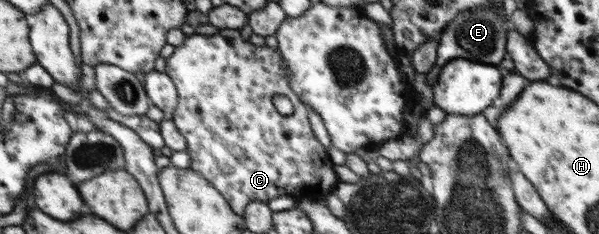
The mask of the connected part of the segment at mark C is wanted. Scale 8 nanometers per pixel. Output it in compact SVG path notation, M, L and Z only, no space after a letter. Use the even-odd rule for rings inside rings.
M222 29L218 33L213 35L201 35L194 34L186 36L184 43L180 47L176 47L172 56L166 61L166 72L171 80L175 83L177 95L178 95L178 106L170 118L176 129L186 139L186 149L192 160L192 165L189 169L192 169L195 173L198 173L203 179L208 180L223 196L228 205L232 208L234 213L243 216L245 213L246 206L251 201L270 201L275 197L291 195L296 200L308 198L311 200L322 201L326 199L328 195L332 194L332 189L339 183L339 179L334 171L334 164L330 160L327 152L327 148L316 139L312 128L310 128L310 121L308 121L308 109L306 105L303 105L298 97L290 89L285 72L281 65L281 56L278 55L274 49L270 47L256 47L249 41L242 38L241 31L236 29ZM274 95L286 96L294 105L294 112L289 116L282 116L274 107L273 99Z

